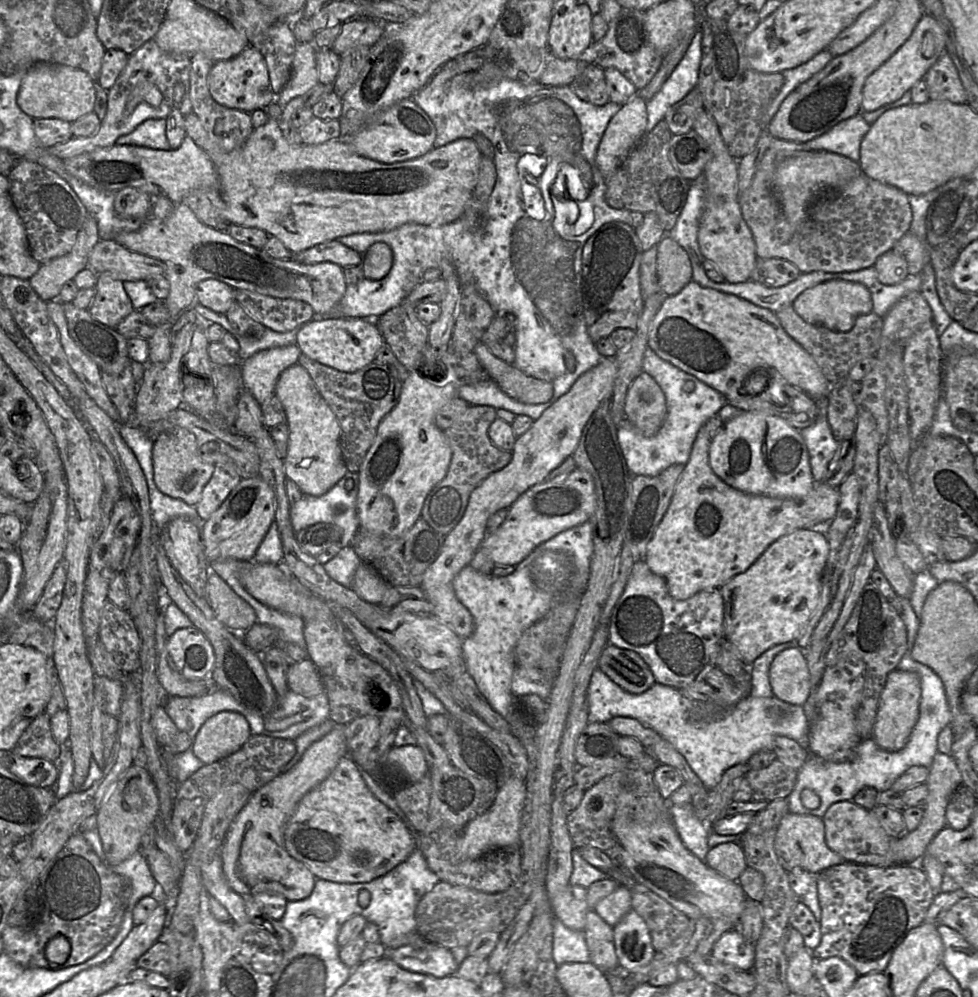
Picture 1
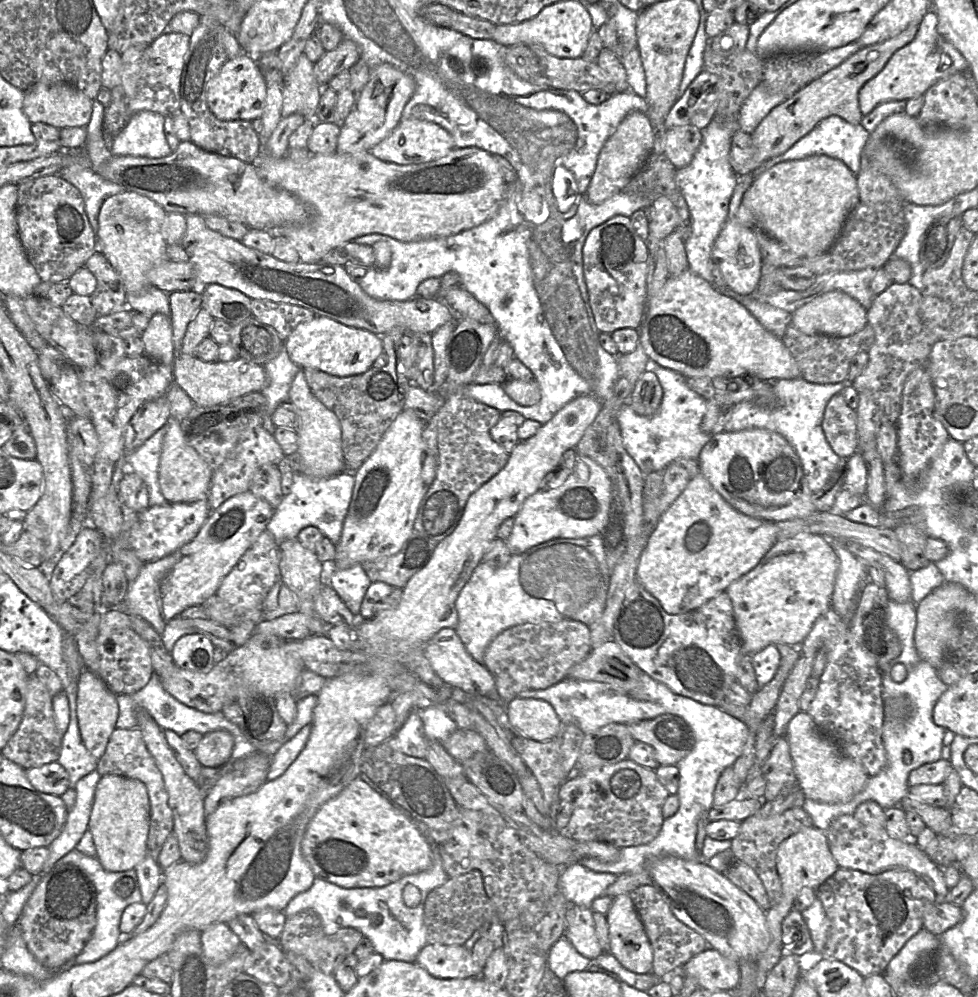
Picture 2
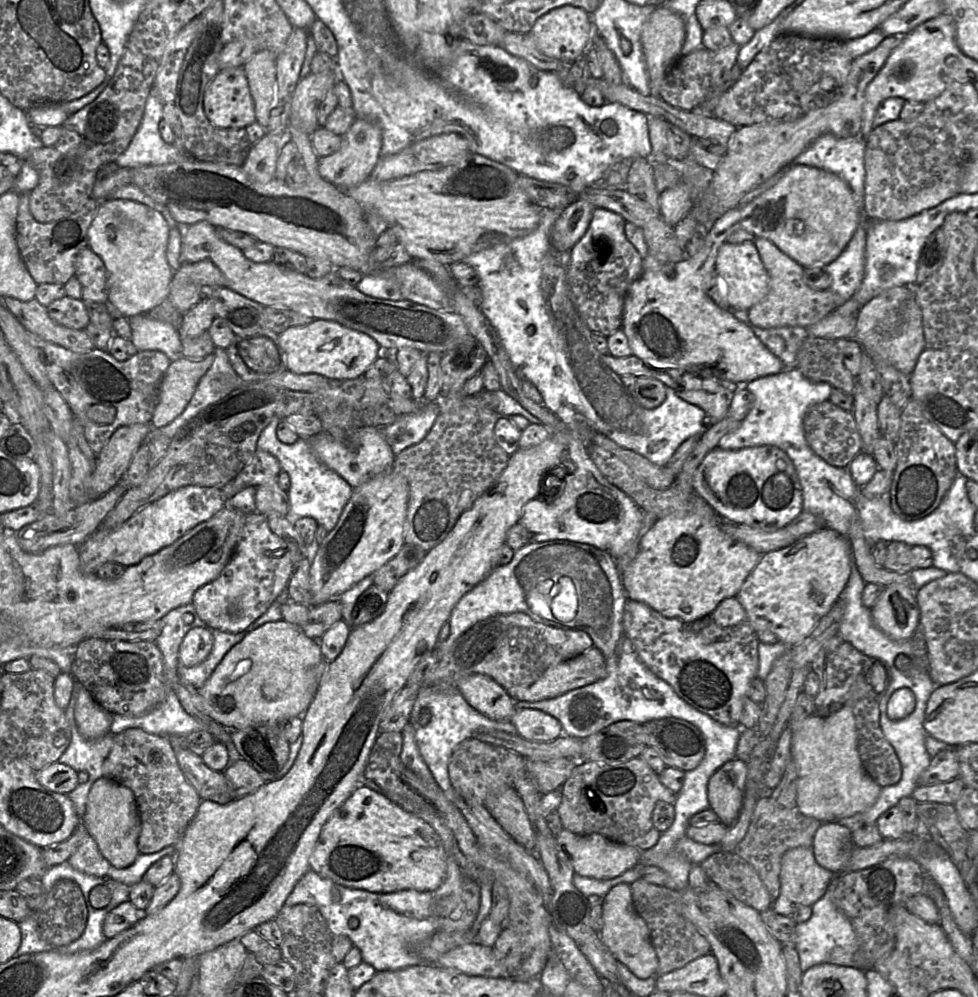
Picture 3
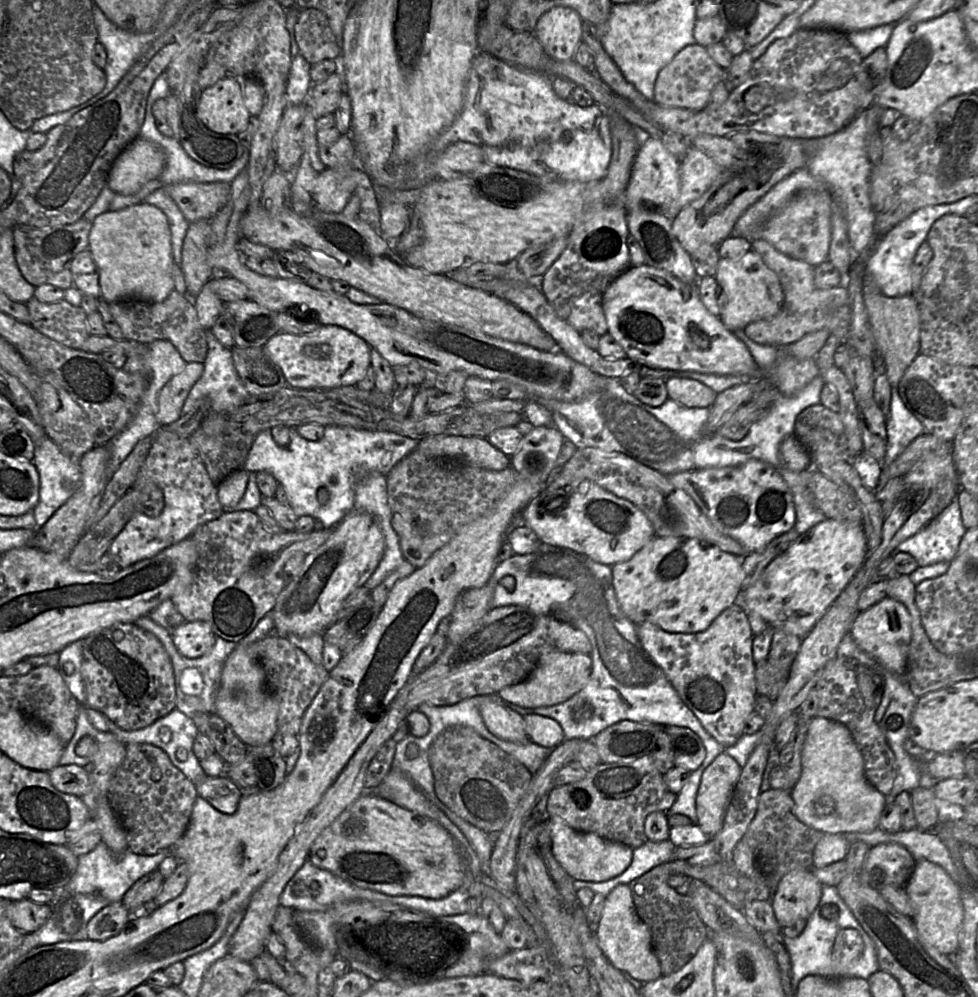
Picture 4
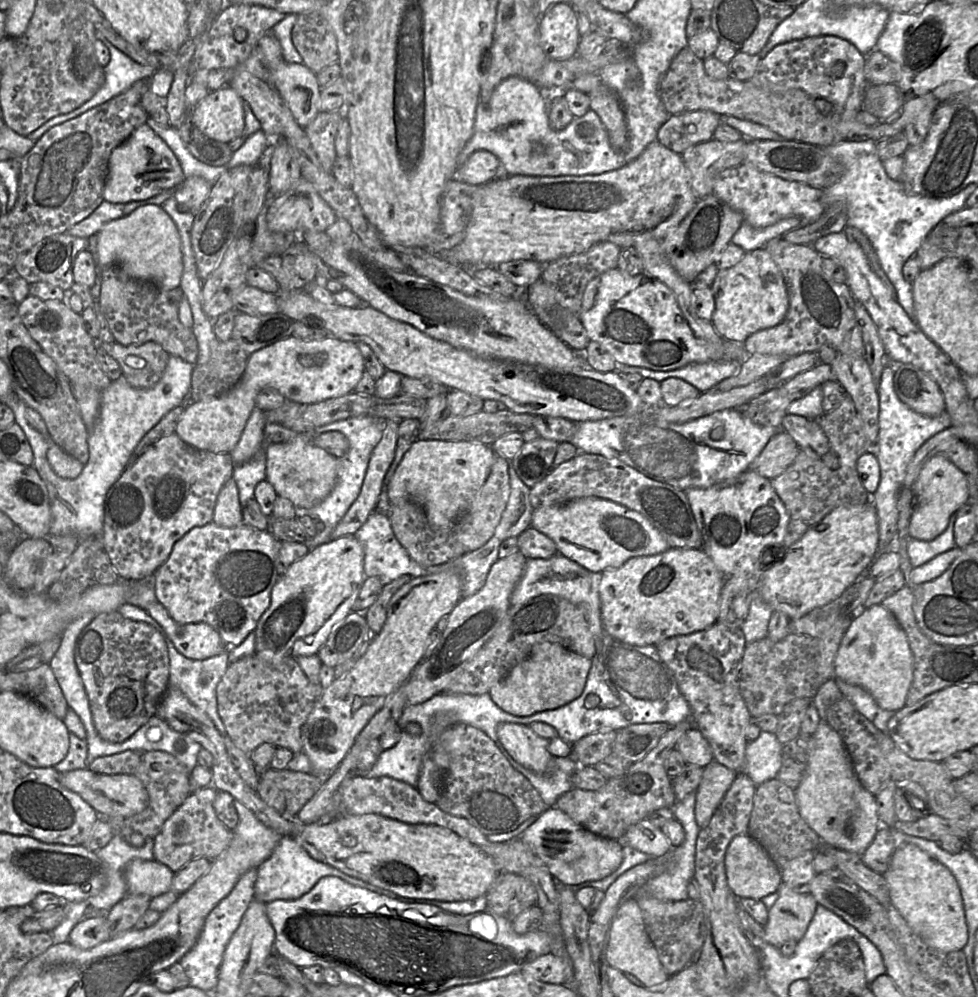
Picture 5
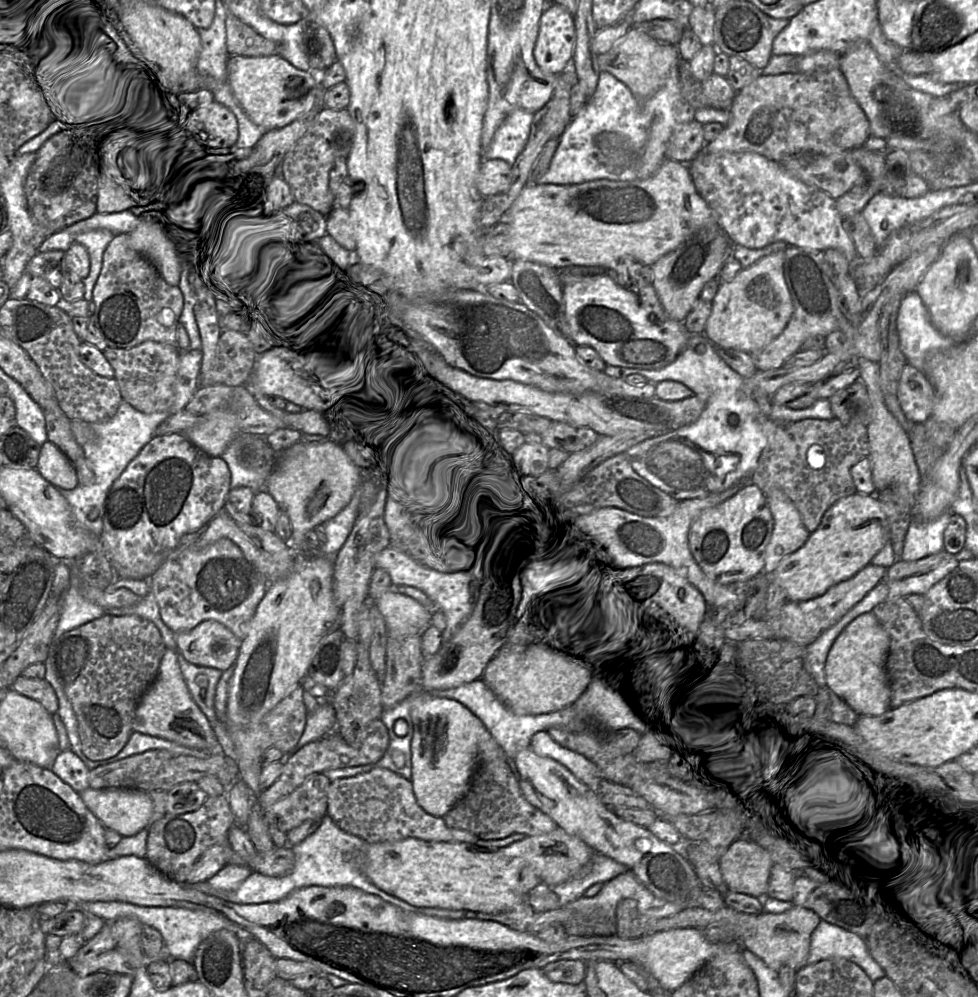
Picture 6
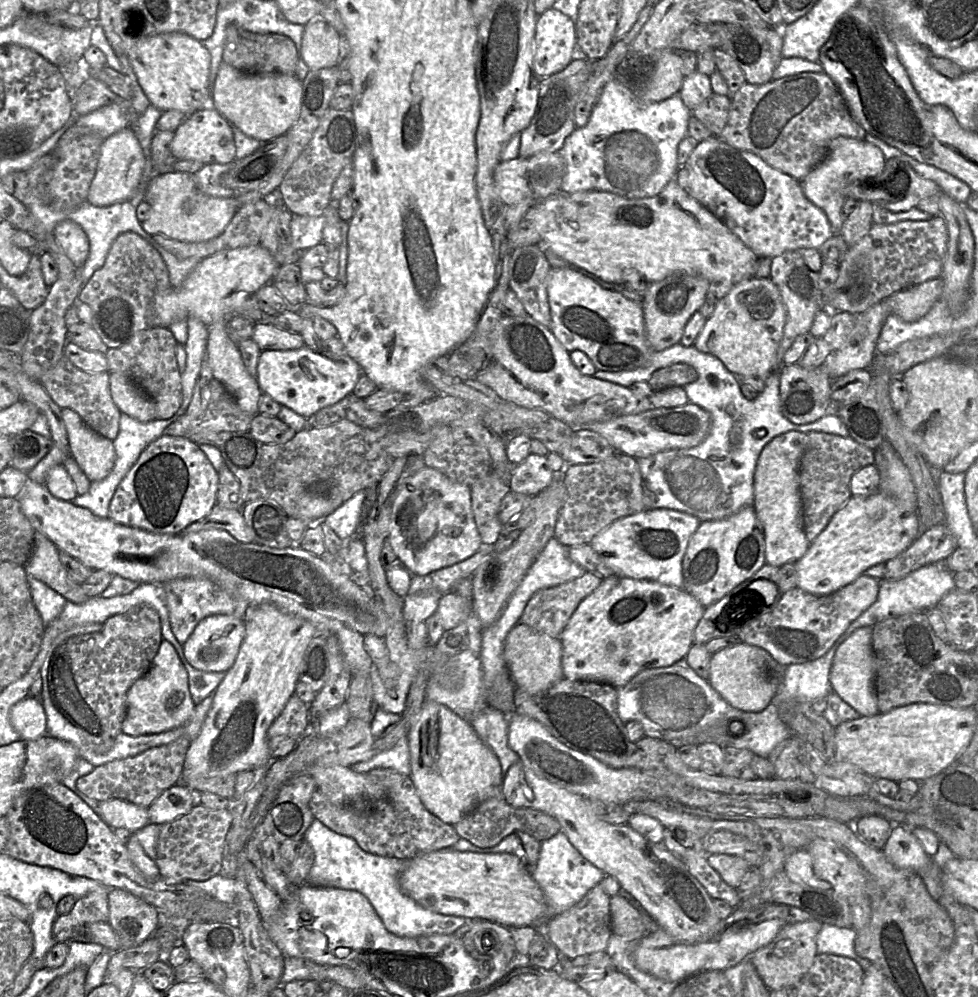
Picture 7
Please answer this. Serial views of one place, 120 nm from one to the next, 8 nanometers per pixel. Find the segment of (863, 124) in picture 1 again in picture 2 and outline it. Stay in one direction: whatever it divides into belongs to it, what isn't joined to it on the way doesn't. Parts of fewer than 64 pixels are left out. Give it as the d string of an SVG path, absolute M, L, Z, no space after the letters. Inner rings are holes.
M830 116L822 120L812 131L796 142L785 153L773 157L752 173L767 169L781 161L798 160L813 155L826 155L841 160L856 176L860 171L861 155L870 133L860 124L850 124L838 116Z

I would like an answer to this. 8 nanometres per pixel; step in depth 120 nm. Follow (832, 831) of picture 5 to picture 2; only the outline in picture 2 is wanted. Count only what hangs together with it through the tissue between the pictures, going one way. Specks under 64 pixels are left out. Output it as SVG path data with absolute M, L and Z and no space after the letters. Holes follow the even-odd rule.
M796 713L788 724L786 738L797 782L806 799L826 804L847 803L864 789L869 778L866 770L821 732L808 713Z

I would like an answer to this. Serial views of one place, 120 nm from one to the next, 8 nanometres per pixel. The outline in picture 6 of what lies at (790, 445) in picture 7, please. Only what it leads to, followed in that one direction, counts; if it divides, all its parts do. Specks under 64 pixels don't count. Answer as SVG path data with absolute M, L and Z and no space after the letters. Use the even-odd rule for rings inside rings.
M781 490L765 492L774 526L763 572L772 573L789 554L801 548L810 536L802 517L791 499Z

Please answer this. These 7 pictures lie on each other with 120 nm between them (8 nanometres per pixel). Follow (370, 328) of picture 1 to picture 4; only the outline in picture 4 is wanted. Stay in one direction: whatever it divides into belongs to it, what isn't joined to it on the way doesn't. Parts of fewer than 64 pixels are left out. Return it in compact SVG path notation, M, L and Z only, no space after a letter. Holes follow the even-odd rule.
M320 325L313 332L302 335L279 332L264 347L281 368L287 385L293 388L329 390L356 385L370 366L369 344L353 332L336 325Z

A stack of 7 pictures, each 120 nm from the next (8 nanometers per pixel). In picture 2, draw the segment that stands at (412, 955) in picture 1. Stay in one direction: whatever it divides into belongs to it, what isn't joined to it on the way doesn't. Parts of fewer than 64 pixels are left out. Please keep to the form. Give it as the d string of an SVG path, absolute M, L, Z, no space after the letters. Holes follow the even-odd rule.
M427 944L416 963L440 979L482 978L483 967L463 945Z

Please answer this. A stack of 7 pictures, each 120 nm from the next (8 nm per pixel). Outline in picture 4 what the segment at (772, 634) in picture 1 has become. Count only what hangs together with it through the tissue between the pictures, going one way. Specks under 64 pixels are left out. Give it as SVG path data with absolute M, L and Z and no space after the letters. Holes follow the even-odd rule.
M827 518L801 534L785 552L766 566L758 580L745 591L747 609L759 614L773 629L803 638L869 555L861 523Z

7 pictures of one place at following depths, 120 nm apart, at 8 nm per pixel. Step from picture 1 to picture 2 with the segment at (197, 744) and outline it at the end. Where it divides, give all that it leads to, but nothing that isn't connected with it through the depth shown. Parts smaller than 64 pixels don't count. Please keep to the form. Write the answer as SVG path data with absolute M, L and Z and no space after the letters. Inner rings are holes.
M214 730L203 734L194 753L203 766L218 767L226 763L234 746L233 735L226 730Z

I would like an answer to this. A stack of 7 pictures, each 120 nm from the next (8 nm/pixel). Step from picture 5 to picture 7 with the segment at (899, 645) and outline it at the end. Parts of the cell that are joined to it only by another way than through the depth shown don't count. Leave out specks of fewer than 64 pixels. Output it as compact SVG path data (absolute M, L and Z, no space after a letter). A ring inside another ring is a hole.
M871 626L856 629L836 650L829 674L832 691L860 716L879 713L874 690L875 657L872 648Z

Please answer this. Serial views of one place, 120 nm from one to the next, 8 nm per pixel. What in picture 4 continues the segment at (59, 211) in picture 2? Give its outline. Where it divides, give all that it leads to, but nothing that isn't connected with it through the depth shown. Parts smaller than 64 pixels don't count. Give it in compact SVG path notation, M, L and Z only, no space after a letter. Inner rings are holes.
M81 217L72 224L38 228L18 224L13 228L14 254L23 277L34 287L51 284L63 290L73 286L71 264L74 256L89 248L89 235L92 222Z

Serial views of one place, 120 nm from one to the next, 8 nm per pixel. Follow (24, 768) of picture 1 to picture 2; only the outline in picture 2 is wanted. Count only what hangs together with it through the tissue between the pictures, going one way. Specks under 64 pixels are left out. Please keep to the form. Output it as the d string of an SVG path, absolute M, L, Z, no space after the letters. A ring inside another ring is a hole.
M57 761L25 770L26 777L38 791L61 796L69 788L67 771Z

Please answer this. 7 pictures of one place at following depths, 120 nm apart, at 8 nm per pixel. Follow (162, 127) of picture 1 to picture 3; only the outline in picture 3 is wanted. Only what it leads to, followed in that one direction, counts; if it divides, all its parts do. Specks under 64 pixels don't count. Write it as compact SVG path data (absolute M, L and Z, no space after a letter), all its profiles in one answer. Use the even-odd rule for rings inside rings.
M152 89L147 98L142 121L126 150L116 163L123 168L138 168L149 165L164 165L176 162L189 155L186 150L164 141L159 131L163 119L164 103Z

